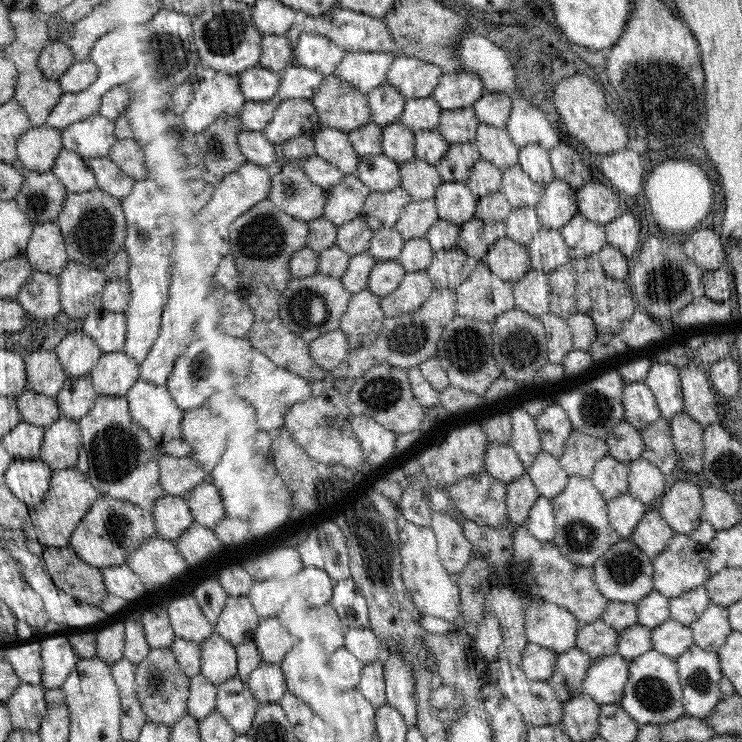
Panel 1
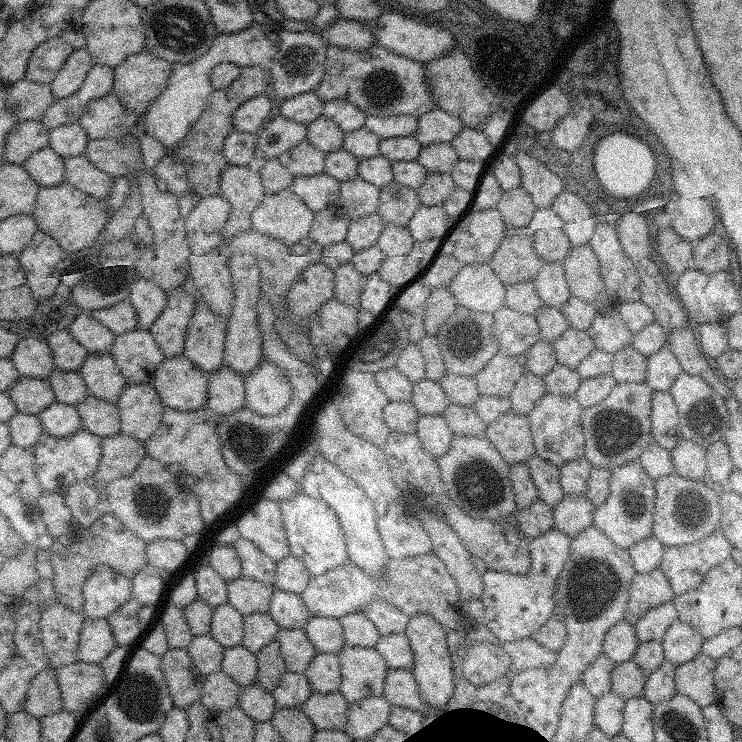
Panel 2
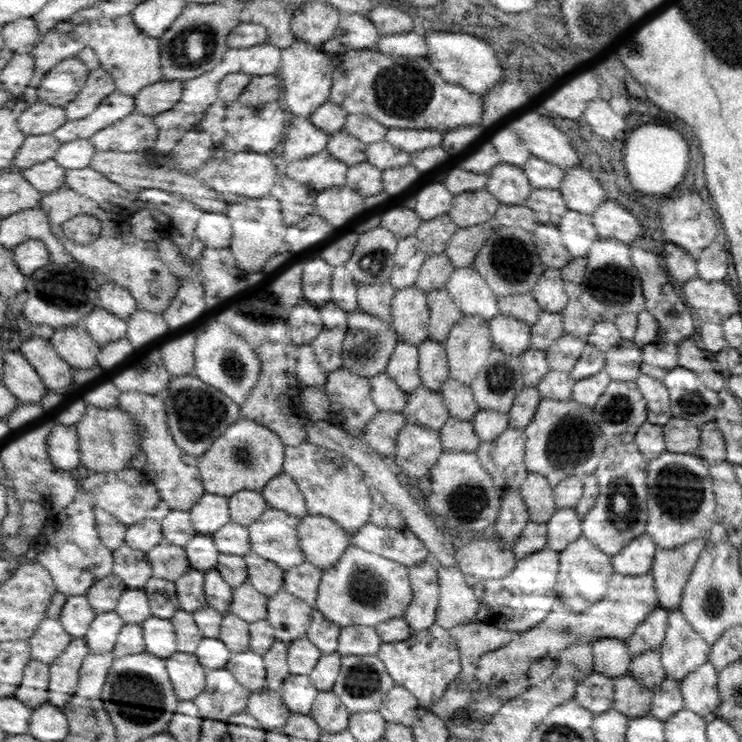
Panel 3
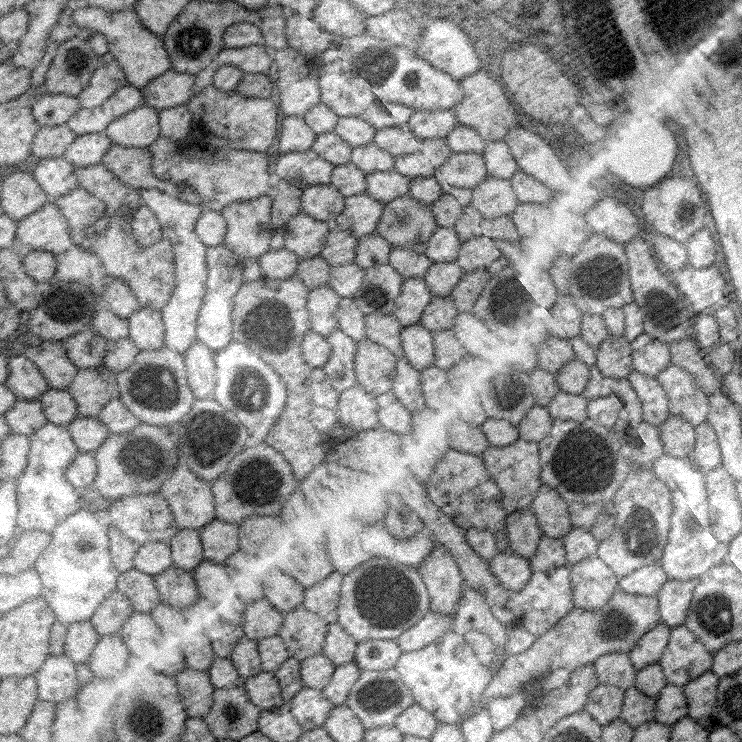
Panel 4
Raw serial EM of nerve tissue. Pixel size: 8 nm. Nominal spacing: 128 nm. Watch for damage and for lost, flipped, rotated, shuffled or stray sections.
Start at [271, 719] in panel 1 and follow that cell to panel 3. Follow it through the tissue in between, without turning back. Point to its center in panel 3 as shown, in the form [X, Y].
[304, 732]

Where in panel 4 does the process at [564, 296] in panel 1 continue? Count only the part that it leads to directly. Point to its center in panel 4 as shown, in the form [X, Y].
[538, 289]

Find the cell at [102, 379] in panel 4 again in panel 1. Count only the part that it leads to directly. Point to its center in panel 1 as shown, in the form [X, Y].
[79, 397]

